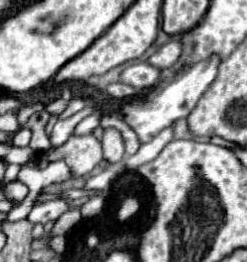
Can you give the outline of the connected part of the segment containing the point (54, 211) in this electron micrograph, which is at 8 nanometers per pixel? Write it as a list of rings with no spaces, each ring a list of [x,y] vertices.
[[[52,199],[52,201],[46,201],[46,203],[38,203],[28,213],[28,221],[44,225],[46,221],[56,221],[66,209],[68,209],[68,205],[62,199]]]

